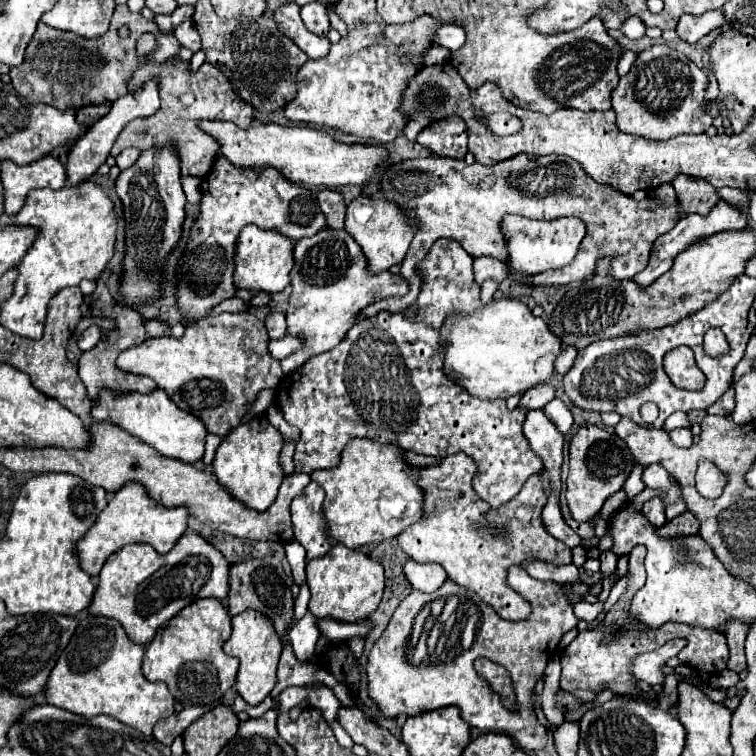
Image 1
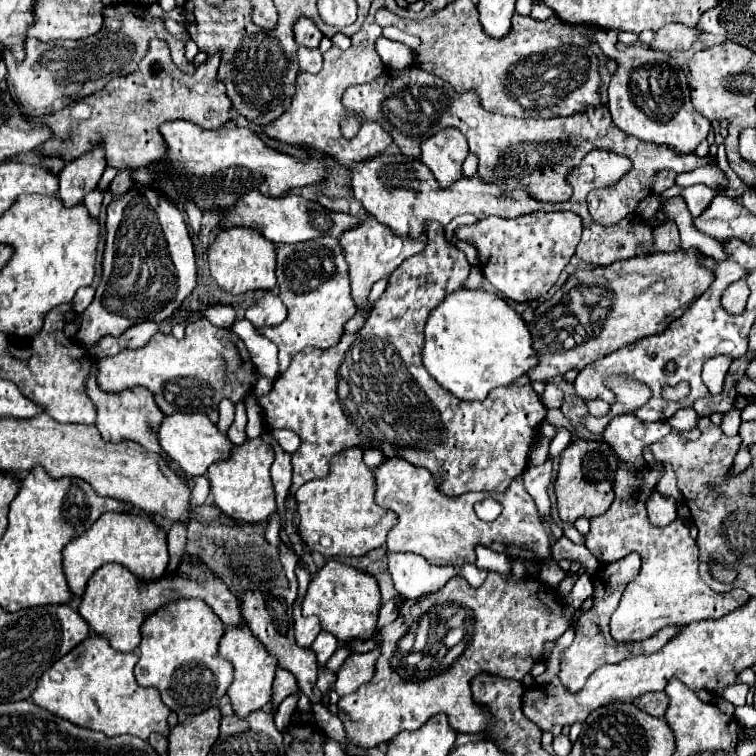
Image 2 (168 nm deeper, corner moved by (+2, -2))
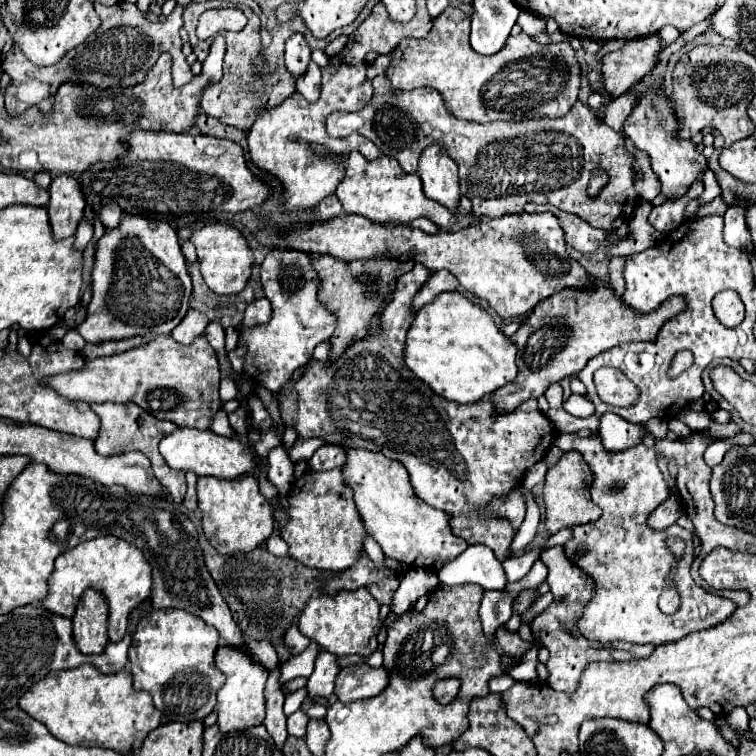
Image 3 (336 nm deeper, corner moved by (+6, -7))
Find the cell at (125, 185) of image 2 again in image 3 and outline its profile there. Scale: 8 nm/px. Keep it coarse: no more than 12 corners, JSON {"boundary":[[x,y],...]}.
{"boundary":[[106,205],[98,215],[106,229],[120,225],[120,207]]}

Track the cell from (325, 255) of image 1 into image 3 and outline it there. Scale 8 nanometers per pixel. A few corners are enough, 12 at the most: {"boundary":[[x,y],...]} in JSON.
{"boundary":[[272,249],[272,319],[240,331],[244,375],[278,393],[328,341],[312,257]]}

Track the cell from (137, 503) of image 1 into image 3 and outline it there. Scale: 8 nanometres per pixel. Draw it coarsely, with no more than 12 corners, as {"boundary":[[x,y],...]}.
{"boundary":[[112,535],[56,559],[42,607],[72,617],[86,589],[102,591],[108,641],[152,589],[150,563]]}

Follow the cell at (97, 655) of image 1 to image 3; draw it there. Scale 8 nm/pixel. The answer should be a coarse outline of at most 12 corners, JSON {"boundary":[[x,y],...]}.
{"boundary":[[128,671],[46,675],[18,707],[120,755],[160,725]]}

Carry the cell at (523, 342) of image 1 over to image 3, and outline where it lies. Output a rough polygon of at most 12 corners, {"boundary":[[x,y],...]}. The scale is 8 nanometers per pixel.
{"boundary":[[440,293],[416,313],[404,365],[476,403],[516,377],[516,345],[482,307]]}

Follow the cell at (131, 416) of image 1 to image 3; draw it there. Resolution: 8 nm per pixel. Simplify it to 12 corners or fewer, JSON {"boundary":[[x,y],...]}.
{"boundary":[[178,427],[160,441],[172,469],[200,477],[256,475],[236,437]]}

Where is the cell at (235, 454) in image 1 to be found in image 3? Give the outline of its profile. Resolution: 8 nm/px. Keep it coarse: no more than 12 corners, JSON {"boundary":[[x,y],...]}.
{"boundary":[[258,479],[196,483],[202,529],[222,553],[248,553],[274,529]]}

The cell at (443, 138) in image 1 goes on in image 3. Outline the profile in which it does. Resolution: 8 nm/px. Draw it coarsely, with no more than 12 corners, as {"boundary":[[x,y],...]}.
{"boundary":[[426,147],[418,175],[428,199],[456,211],[458,167],[442,147]]}

